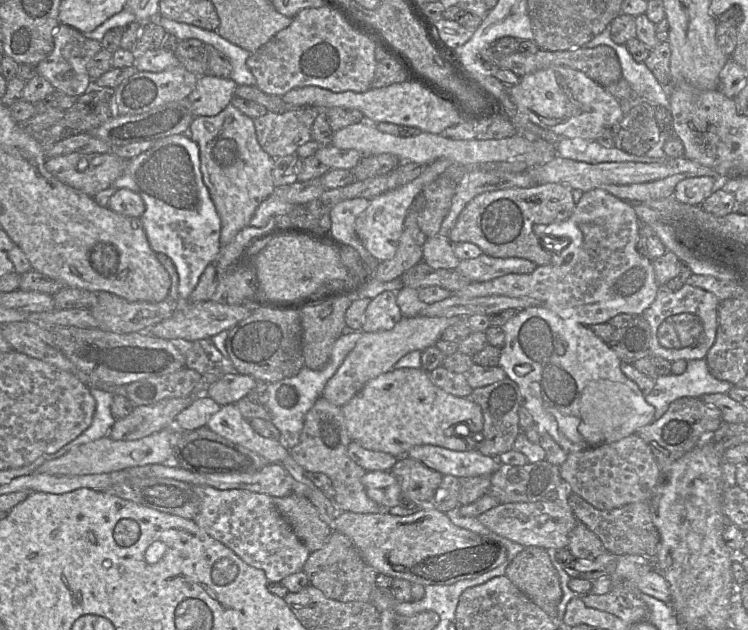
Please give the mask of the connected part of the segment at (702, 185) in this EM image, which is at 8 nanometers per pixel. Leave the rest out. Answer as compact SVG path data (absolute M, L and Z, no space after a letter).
M717 176L686 178L677 183L673 197L684 204L701 205L714 191L722 188L722 180Z

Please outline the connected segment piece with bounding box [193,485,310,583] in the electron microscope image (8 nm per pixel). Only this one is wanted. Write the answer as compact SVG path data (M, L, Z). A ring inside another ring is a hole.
M197 485L194 488L200 498L200 510L193 519L196 524L208 535L234 551L245 563L262 570L268 582L281 582L285 577L303 570L310 552L280 514L271 496L244 489L219 490Z

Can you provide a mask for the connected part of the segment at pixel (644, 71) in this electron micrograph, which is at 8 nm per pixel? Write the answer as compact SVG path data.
M609 25L583 48L595 48L605 45L612 48L618 57L622 77L630 84L633 94L644 99L653 106L663 106L670 109L669 91L655 78L644 62L635 62L624 44L615 43L610 36Z

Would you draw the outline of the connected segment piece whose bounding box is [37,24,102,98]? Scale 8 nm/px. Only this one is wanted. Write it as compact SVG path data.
M59 24L53 33L53 50L37 64L38 74L67 96L77 98L87 92L94 83L89 76L87 64L101 49L100 41L88 39L81 32L65 24Z

